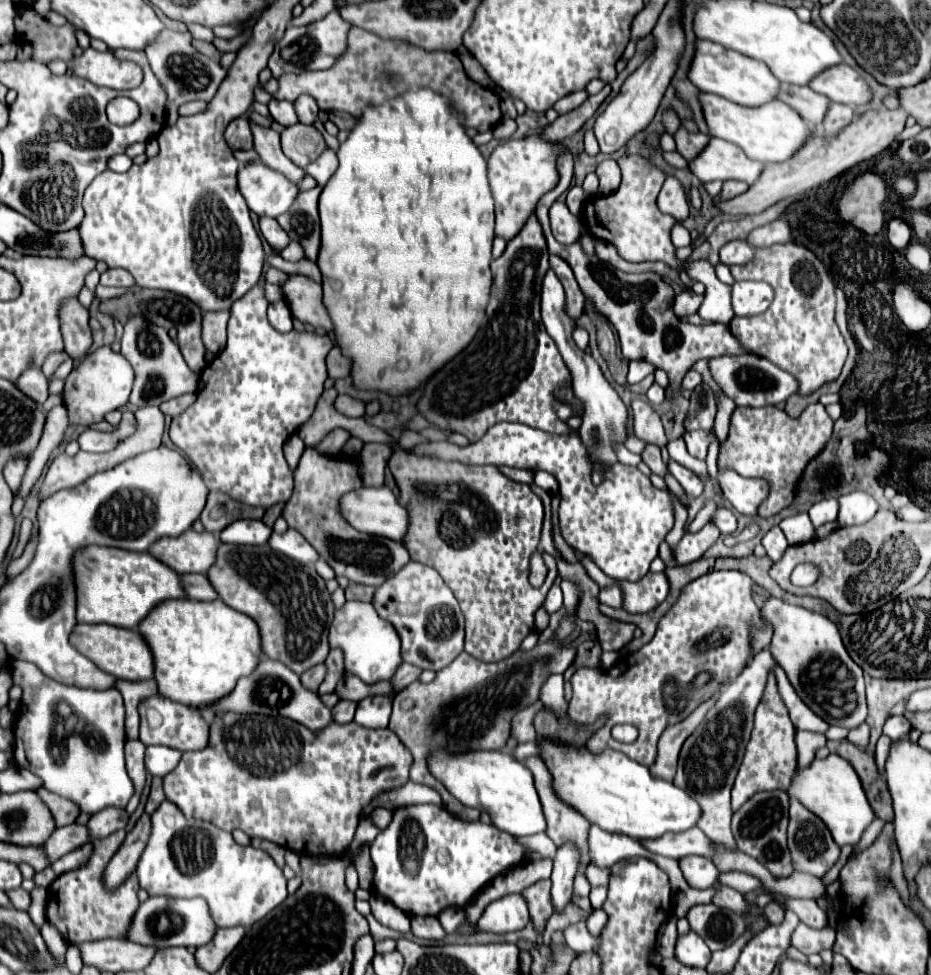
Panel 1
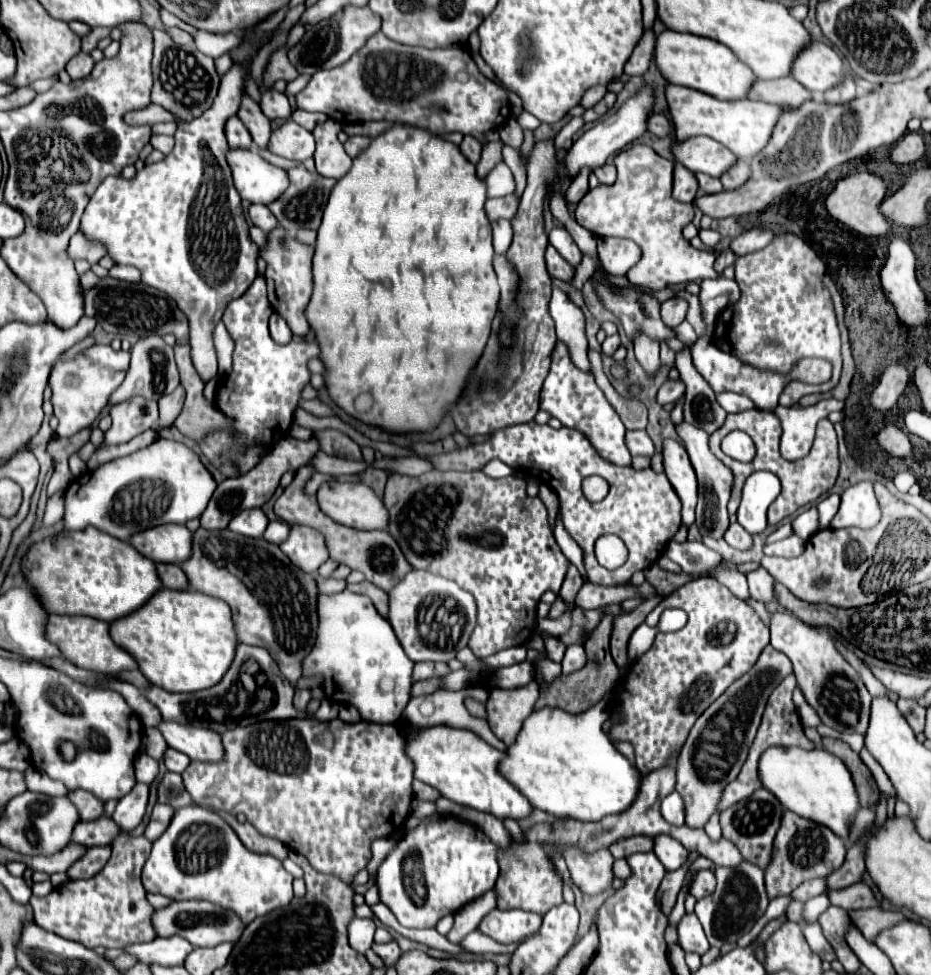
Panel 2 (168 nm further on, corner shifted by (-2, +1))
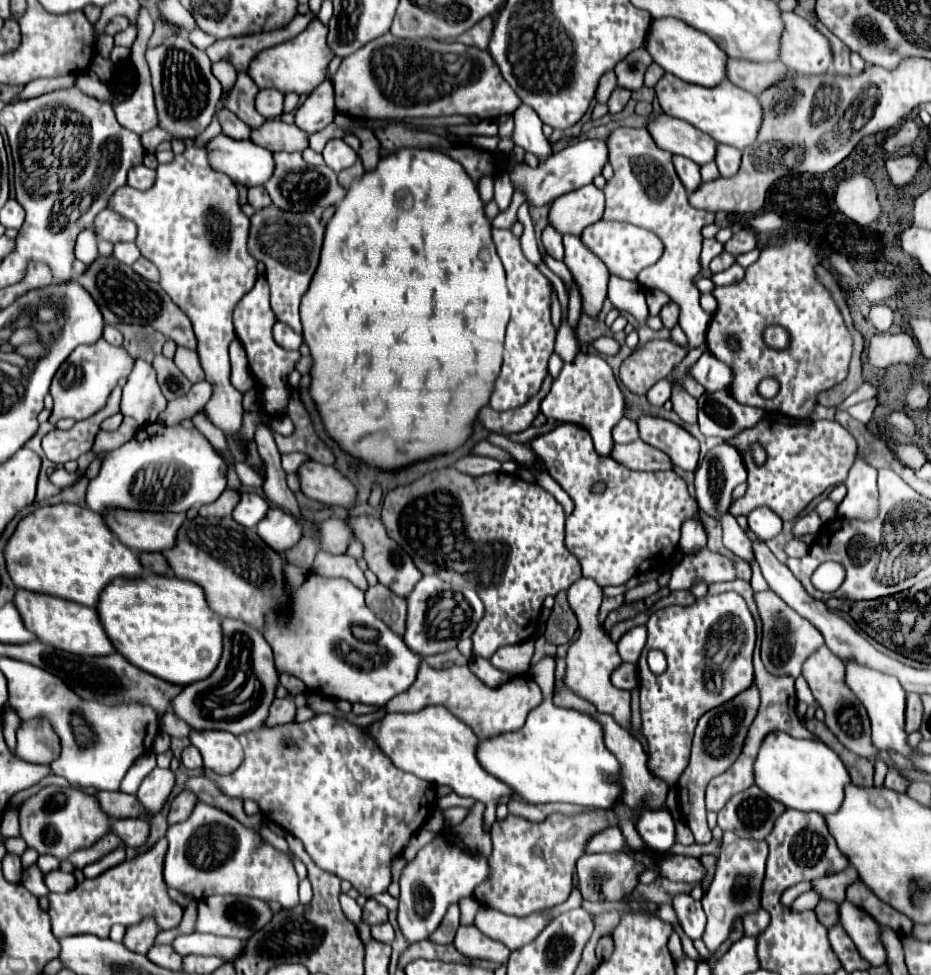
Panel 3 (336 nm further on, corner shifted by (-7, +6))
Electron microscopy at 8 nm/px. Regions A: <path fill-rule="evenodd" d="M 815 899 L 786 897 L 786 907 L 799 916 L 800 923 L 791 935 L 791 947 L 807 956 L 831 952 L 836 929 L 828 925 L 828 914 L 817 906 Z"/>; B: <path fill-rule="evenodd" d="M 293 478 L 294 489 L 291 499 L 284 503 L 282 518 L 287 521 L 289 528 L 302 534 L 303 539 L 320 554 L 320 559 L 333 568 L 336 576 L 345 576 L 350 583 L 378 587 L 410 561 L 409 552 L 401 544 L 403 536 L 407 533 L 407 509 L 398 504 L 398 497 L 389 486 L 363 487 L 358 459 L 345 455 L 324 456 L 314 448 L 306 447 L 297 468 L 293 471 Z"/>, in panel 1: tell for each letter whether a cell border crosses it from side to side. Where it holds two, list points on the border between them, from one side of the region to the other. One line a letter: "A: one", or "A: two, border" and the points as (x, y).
A: two, border (800, 922), (802, 921), (814, 928), (824, 928), (828, 925)
B: two, border (362, 487), (347, 491), (338, 500), (342, 517), (358, 531), (400, 541)

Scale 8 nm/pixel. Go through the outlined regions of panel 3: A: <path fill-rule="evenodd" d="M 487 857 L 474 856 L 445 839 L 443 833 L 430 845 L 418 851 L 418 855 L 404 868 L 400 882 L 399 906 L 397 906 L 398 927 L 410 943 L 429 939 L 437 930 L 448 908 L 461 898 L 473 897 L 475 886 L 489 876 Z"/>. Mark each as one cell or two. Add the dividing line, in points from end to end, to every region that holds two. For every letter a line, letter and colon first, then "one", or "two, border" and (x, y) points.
A: one

